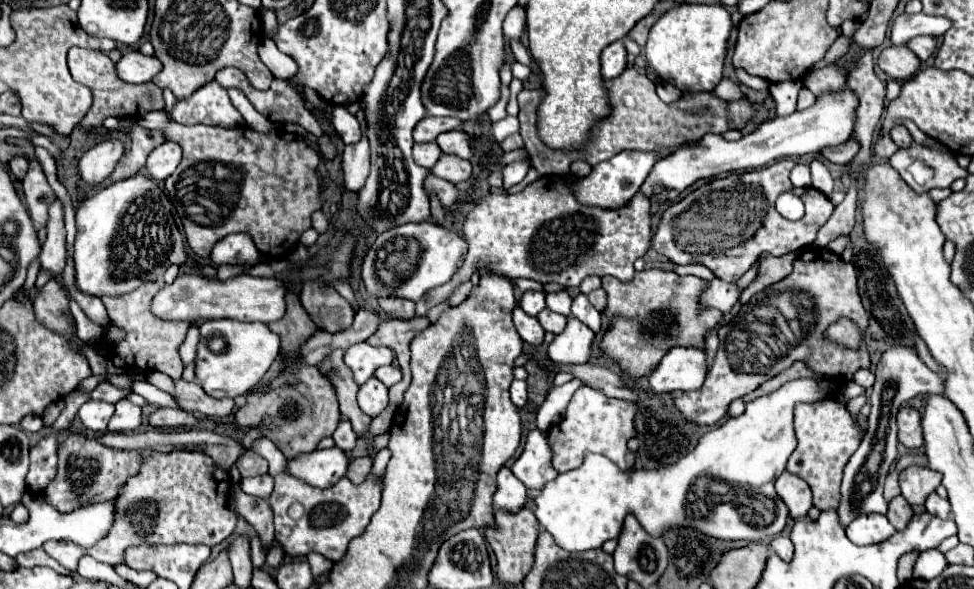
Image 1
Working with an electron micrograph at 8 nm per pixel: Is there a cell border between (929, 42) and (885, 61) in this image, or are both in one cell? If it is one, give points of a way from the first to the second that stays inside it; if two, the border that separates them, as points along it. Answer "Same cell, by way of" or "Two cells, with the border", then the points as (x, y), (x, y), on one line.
Two cells, with the border (907, 45), (921, 59), (921, 62), (923, 64)

